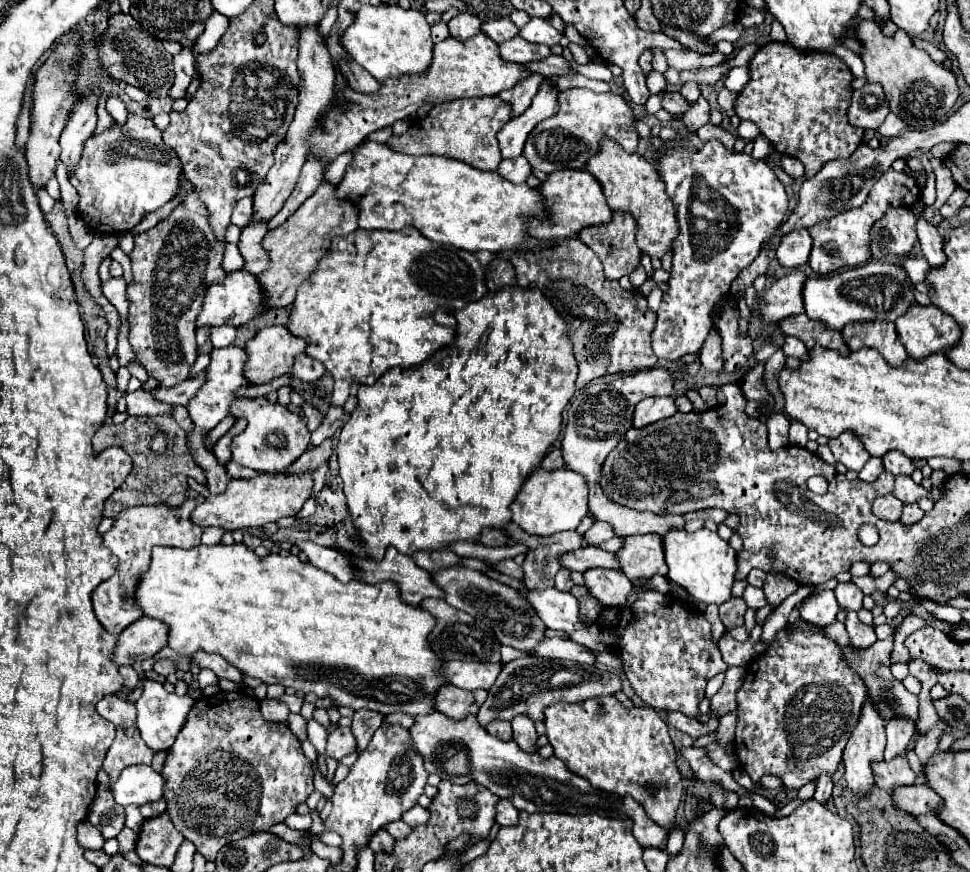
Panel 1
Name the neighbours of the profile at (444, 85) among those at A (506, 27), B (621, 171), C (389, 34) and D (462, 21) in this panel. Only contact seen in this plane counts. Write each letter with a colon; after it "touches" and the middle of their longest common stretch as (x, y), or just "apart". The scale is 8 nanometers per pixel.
A: touches (490, 37)
B: apart
C: touches (414, 73)
D: touches (464, 40)

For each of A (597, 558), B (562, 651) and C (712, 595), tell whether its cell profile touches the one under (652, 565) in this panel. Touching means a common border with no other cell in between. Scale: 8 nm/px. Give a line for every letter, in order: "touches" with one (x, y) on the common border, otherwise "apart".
A: touches (618, 561)
B: apart
C: touches (664, 557)

